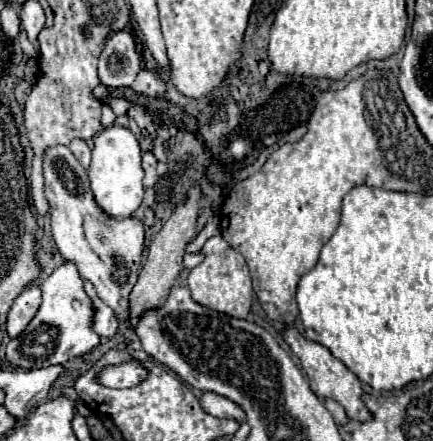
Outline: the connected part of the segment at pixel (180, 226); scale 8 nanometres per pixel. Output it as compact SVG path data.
M192 186L188 190L186 200L176 206L176 210L172 212L172 216L166 220L166 224L162 226L162 230L156 234L156 238L152 240L150 248L148 248L148 258L146 264L140 270L140 278L130 294L130 312L132 312L132 320L130 324L136 324L138 316L150 308L160 308L168 294L170 288L176 282L176 276L182 270L182 258L186 254L186 244L196 236L196 222L198 222L198 210L200 210L200 200L202 200L202 190L200 186Z

